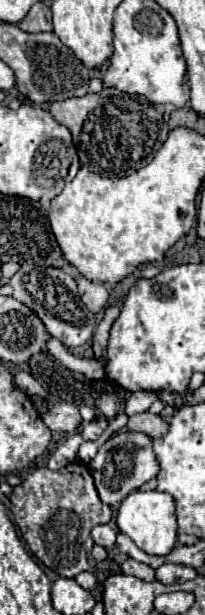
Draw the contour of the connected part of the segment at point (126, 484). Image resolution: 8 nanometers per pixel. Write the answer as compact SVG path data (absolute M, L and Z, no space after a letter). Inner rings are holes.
M121 430L99 446L99 452L89 462L89 468L95 480L99 498L109 506L117 506L129 492L137 490L139 486L143 486L145 482L149 482L159 474L159 462L153 452L153 438L143 432Z

